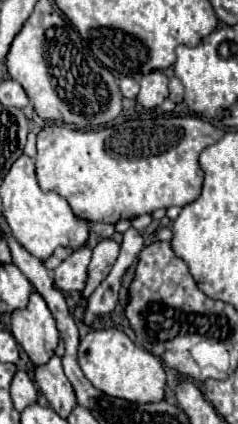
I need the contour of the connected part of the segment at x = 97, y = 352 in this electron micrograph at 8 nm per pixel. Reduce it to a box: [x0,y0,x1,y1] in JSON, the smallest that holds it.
[79,328,165,402]

